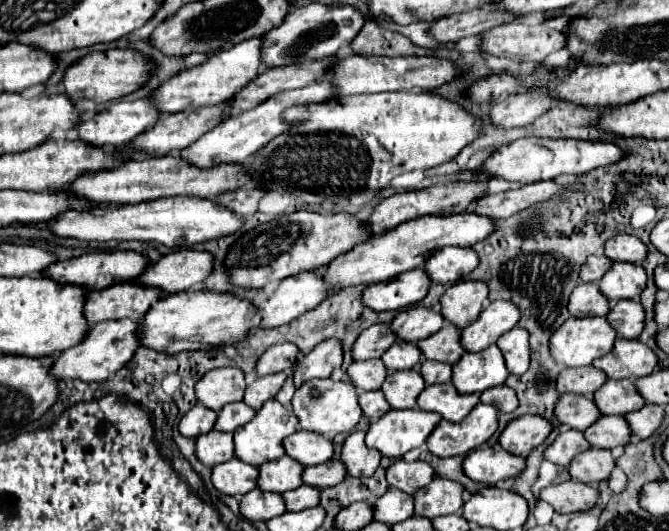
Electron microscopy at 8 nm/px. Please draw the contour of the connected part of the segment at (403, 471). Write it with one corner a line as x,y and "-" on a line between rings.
397,459
387,469
387,481
391,483
391,487
395,487
399,491
405,491
409,495
413,495
415,491
419,491
427,483
431,483
433,475
435,475
433,467
429,463
425,463
425,461
407,463
403,459

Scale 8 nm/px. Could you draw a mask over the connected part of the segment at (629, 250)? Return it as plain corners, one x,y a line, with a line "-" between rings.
617,235
605,243
605,255
611,261
639,263
647,257
647,245
635,235

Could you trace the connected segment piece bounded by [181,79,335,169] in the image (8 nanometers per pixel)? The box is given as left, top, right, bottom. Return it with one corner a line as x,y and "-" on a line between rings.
323,79
319,83
301,87
301,89
289,89
283,93
277,93
273,97
269,97
267,101
263,101
261,105
239,113
239,115
231,115
225,123
219,123
219,127
215,127
213,131
207,131
207,135
203,135
201,139
197,139
193,145
185,147
181,151
181,157
187,159
189,163
207,169
219,163
245,163
247,157
251,157
253,153
257,153
259,149
263,149
271,139
279,137
285,131
291,131
291,123
287,123
283,119
283,111
289,107
307,107
313,103
325,103
327,99
331,99
335,95
335,85
329,79

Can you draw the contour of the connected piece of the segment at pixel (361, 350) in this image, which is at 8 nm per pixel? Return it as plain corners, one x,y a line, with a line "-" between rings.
377,323
375,327
369,327
359,335
353,347
353,359
365,361
365,359
379,359
393,343
397,341
395,333
387,323

